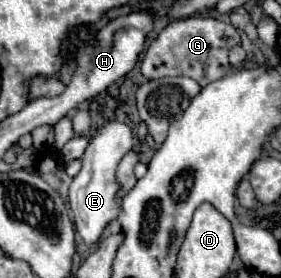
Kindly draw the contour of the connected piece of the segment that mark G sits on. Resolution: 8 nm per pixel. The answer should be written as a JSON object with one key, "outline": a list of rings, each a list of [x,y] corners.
{"outline":[[[201,16],[173,20],[147,48],[147,54],[141,62],[141,72],[149,80],[165,76],[187,76],[193,78],[199,86],[207,86],[223,78],[223,68],[229,68],[227,54],[237,44],[241,44],[239,32],[221,20]]]}

